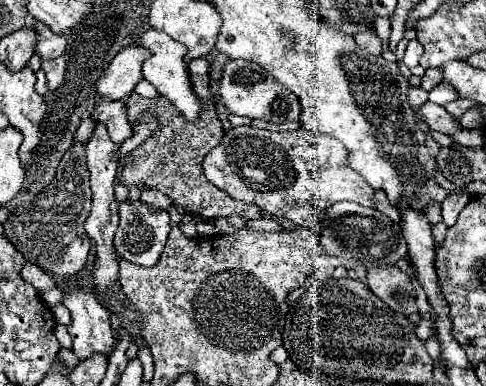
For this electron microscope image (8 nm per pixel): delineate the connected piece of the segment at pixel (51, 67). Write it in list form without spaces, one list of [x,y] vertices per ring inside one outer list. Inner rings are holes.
[[[57,57],[57,59],[43,59],[41,61],[41,69],[47,75],[47,85],[49,89],[57,89],[63,79],[65,79],[65,59]]]

